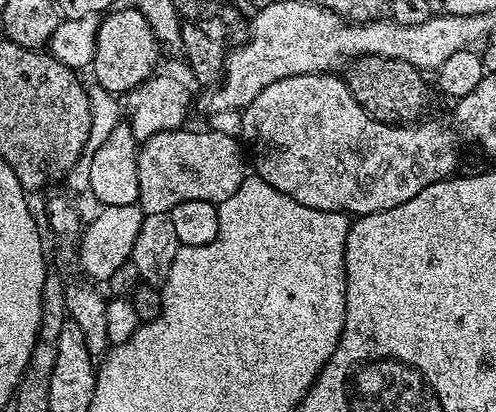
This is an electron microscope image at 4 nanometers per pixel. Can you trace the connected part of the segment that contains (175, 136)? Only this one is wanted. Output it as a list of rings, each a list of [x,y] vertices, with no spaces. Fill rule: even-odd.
[[[183,127],[157,132],[139,146],[139,197],[136,203],[145,215],[169,214],[169,211],[182,201],[200,200],[222,204],[225,199],[230,199],[239,190],[240,183],[245,181],[248,167],[247,164],[246,167],[244,165],[244,151],[237,138],[209,129],[189,129]]]

